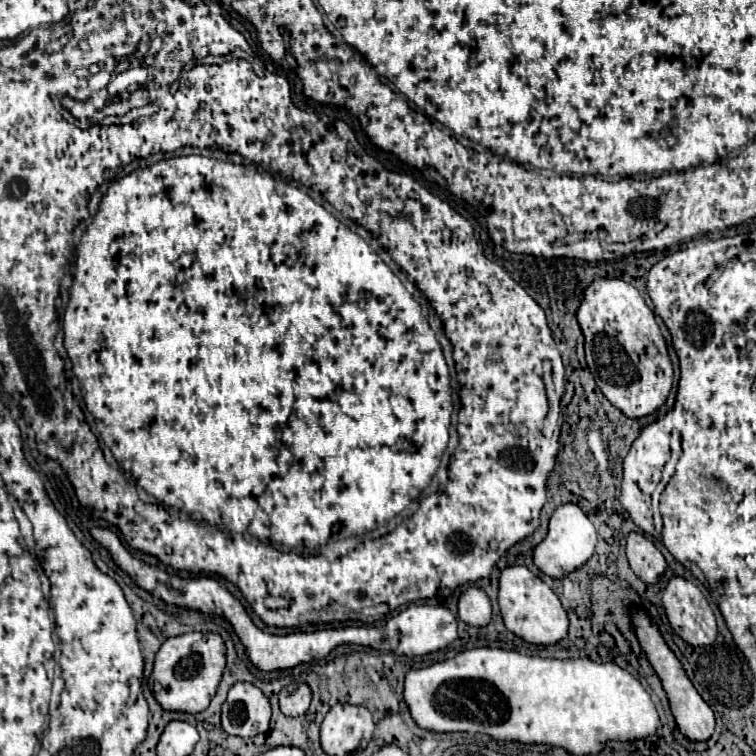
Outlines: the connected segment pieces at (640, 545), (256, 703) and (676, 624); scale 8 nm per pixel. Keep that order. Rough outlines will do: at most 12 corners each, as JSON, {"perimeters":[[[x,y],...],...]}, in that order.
{"perimeters":[[[643,534],[627,536],[627,560],[645,582],[657,584],[665,558]],[[237,682],[223,704],[231,736],[267,732],[271,706],[249,682]],[[671,578],[663,608],[691,646],[717,638],[713,610],[693,582]]]}

